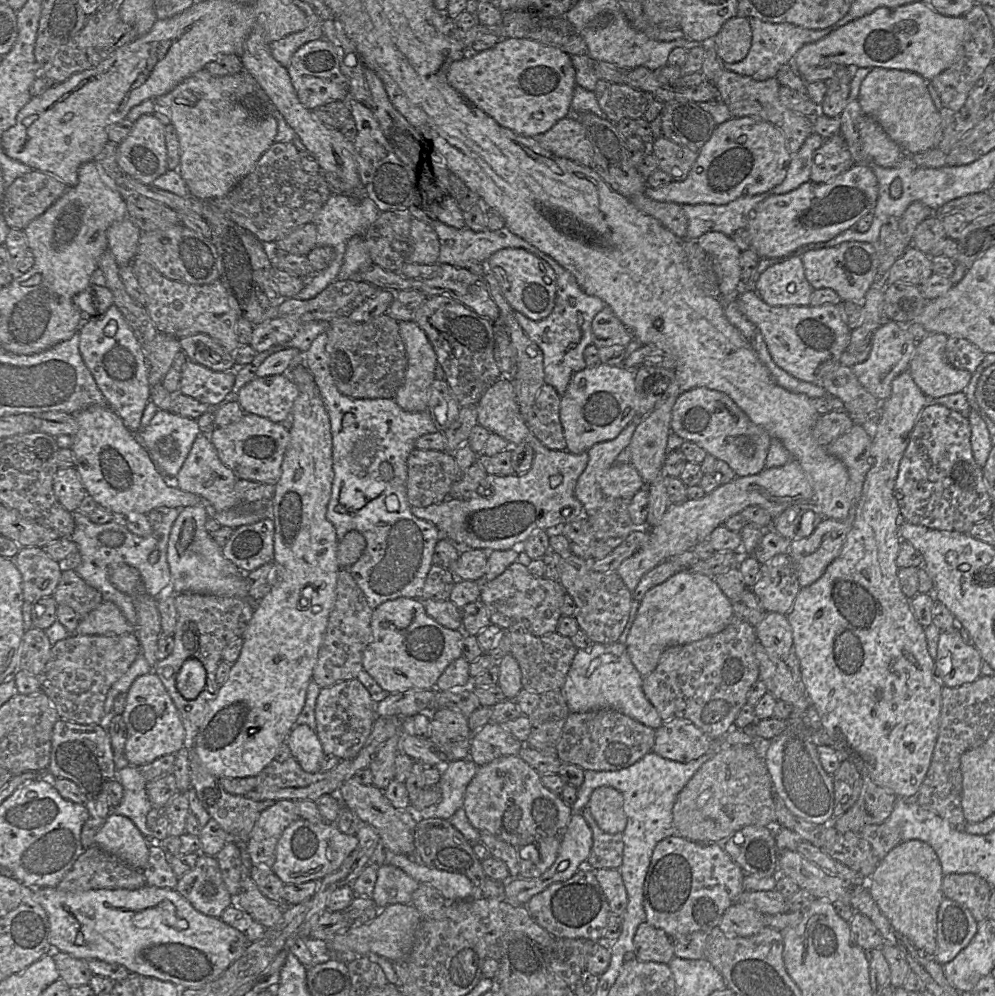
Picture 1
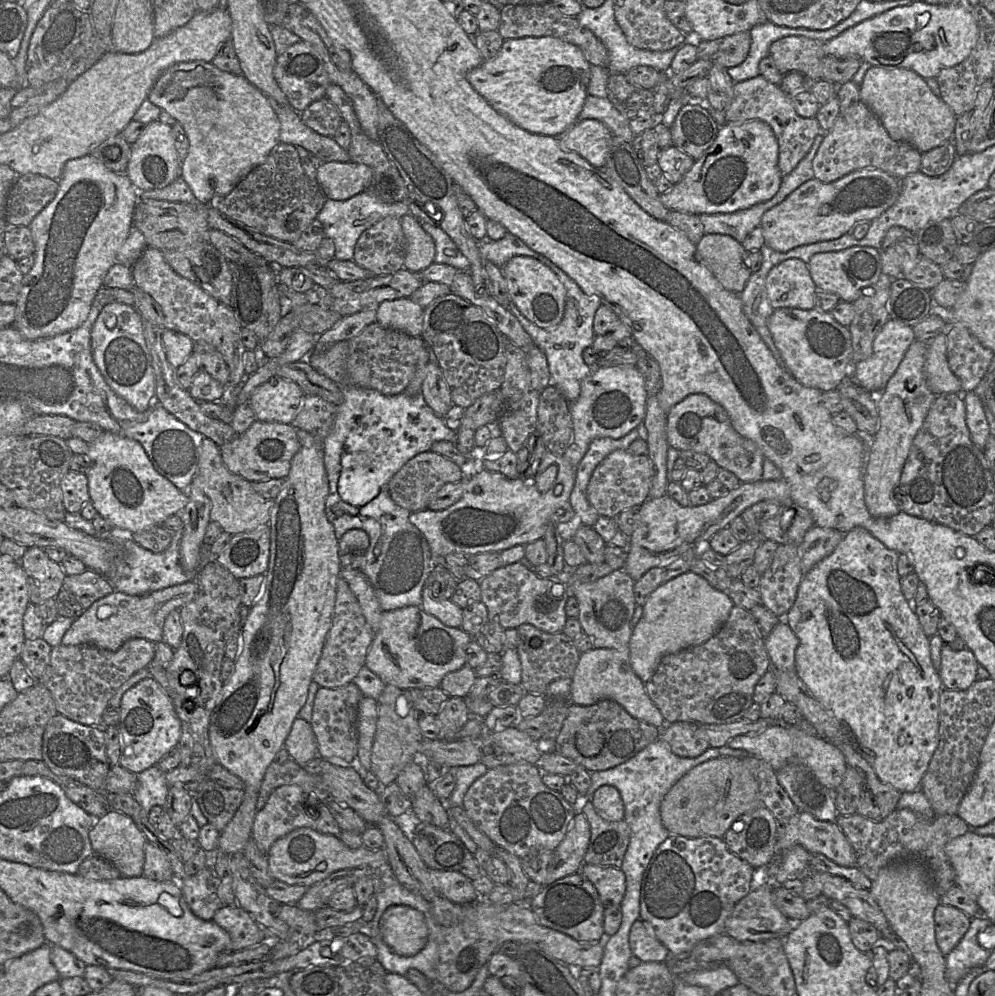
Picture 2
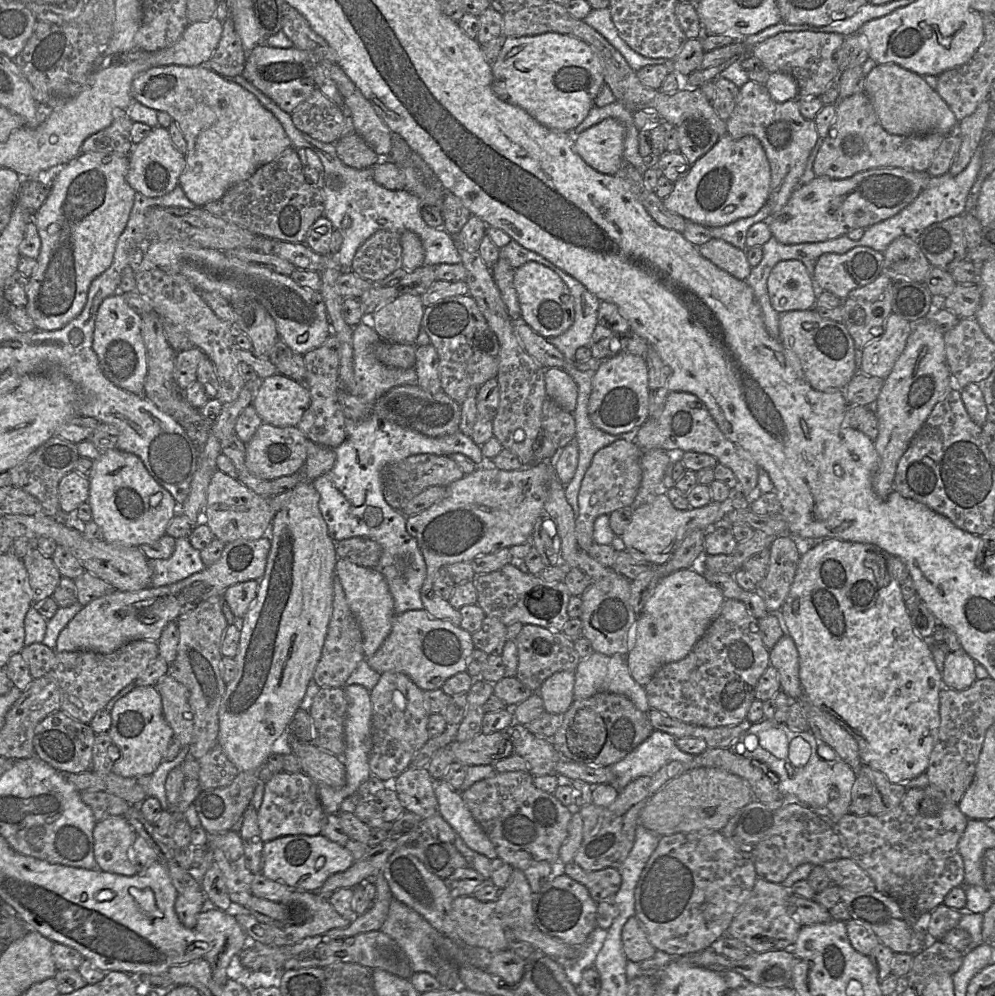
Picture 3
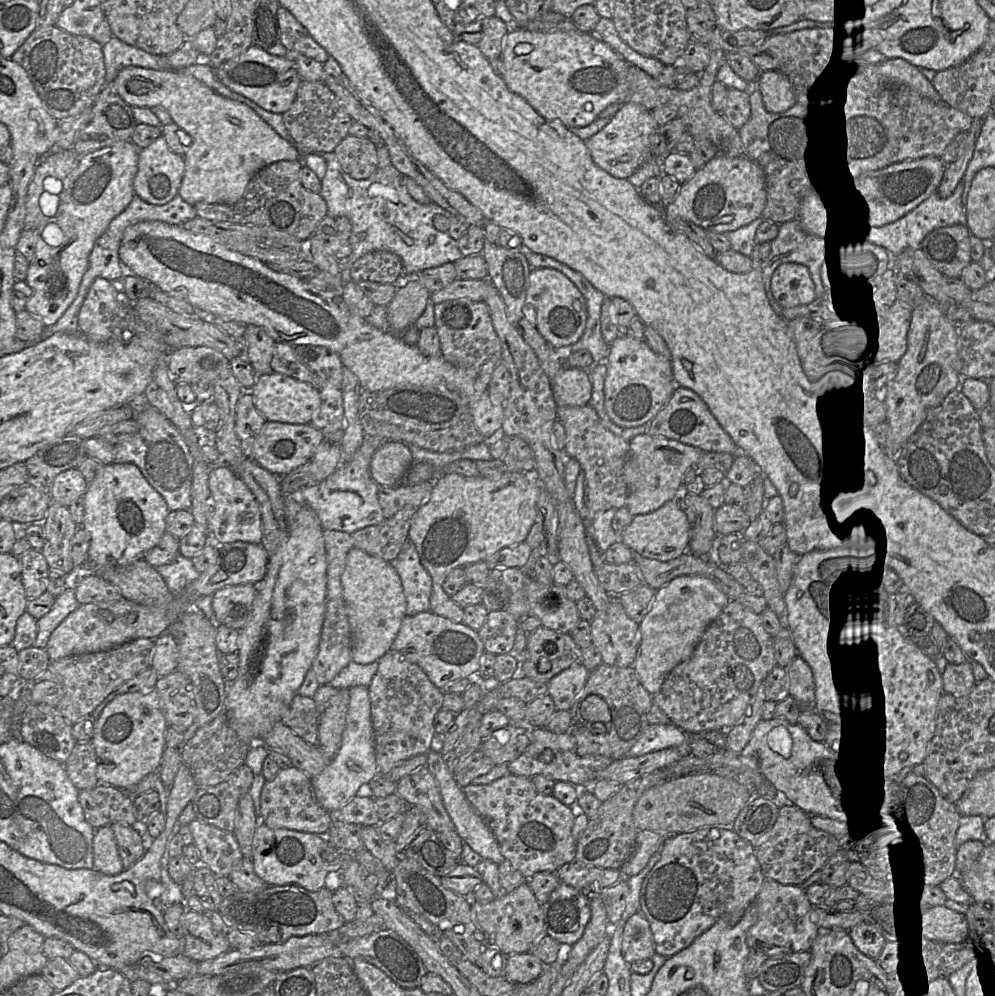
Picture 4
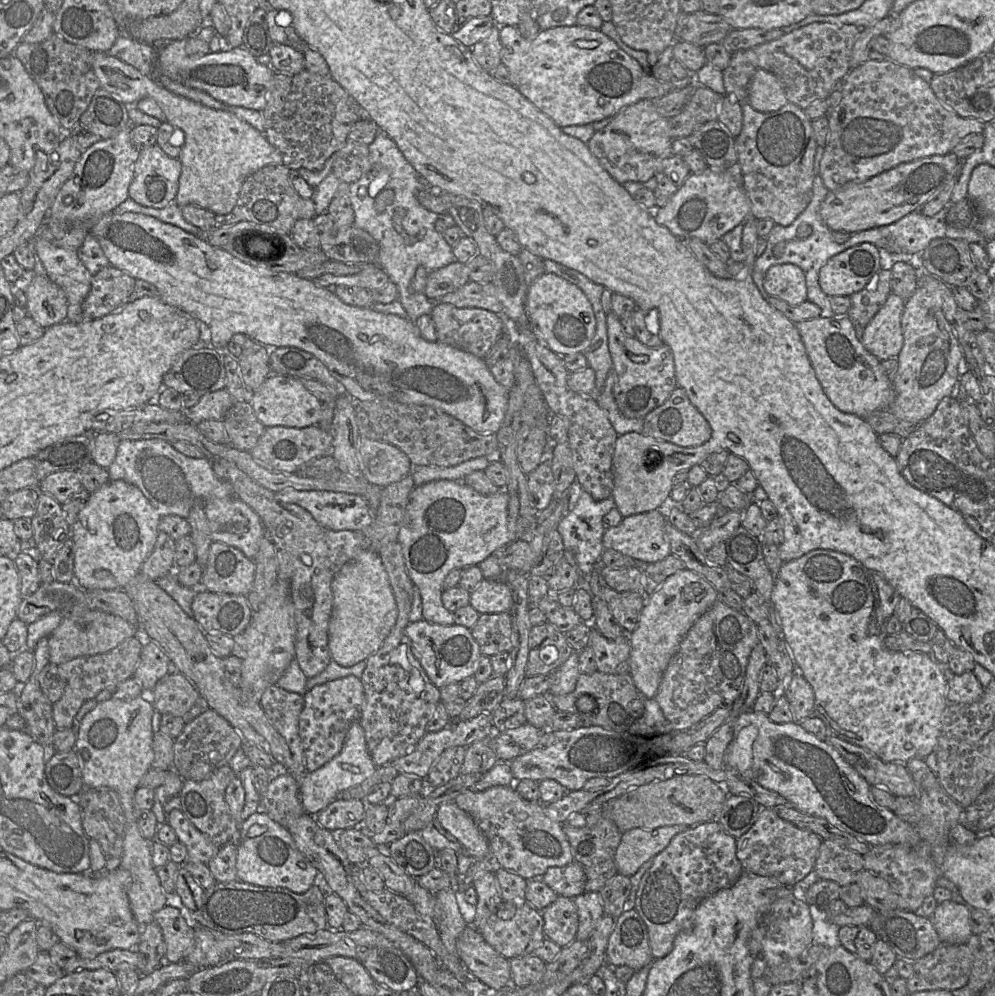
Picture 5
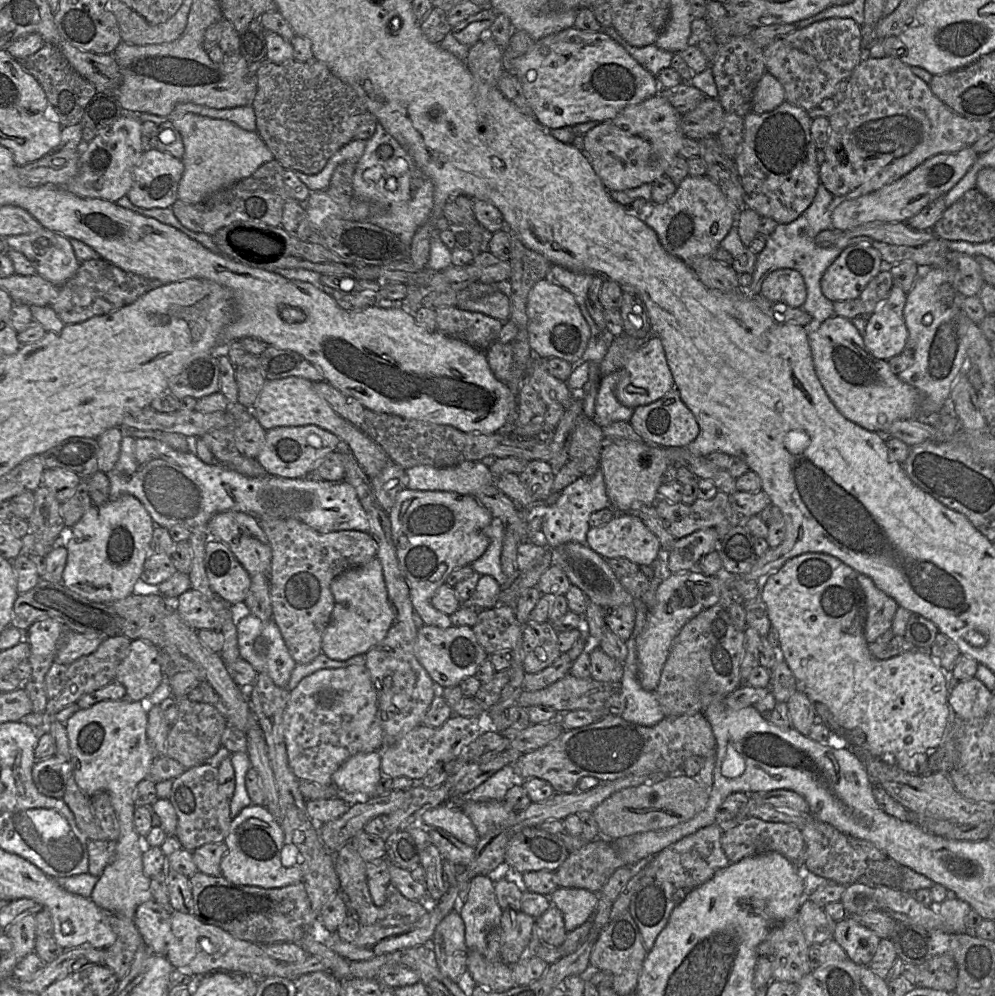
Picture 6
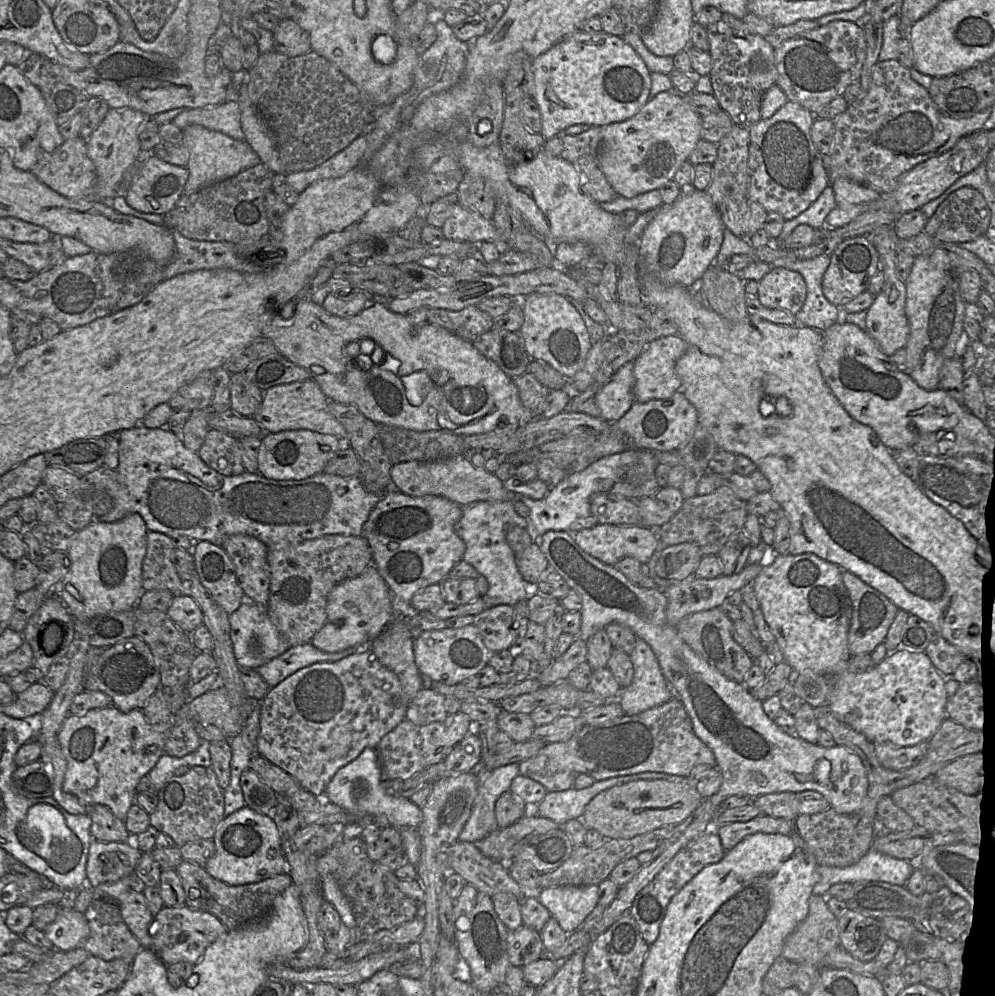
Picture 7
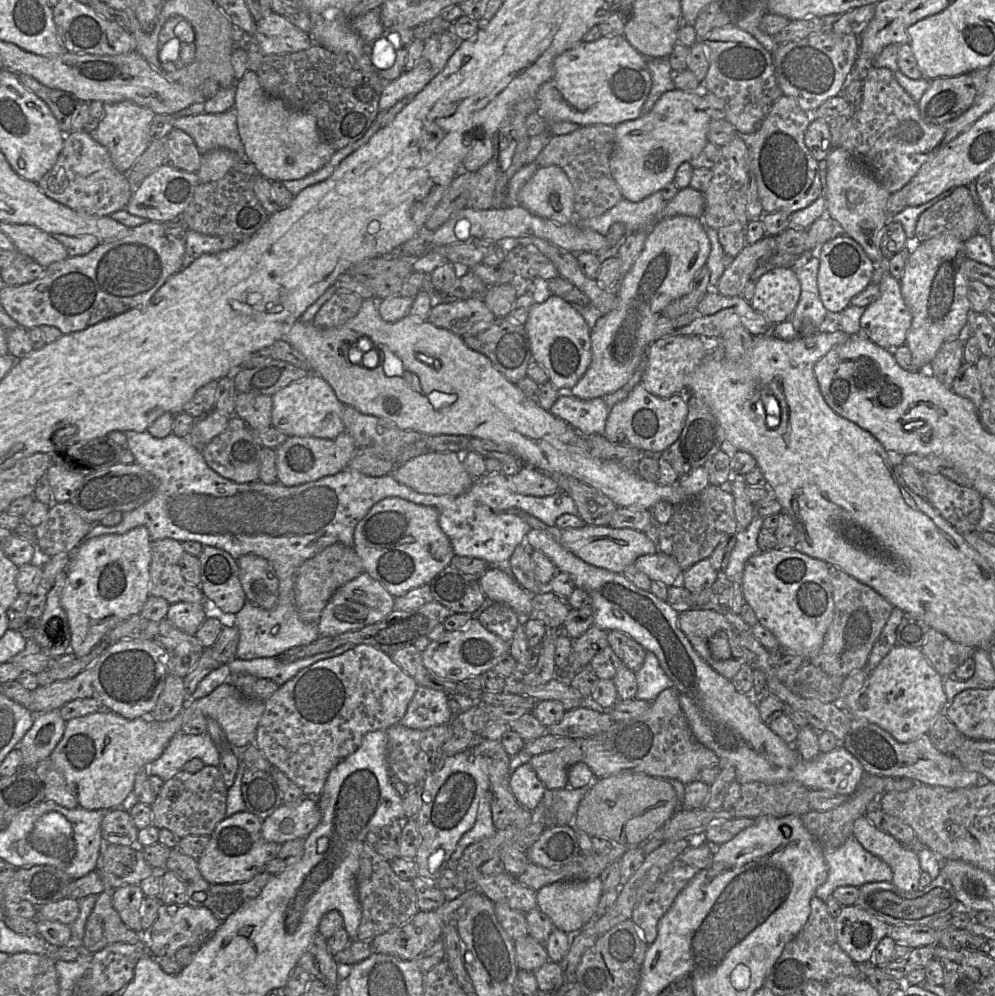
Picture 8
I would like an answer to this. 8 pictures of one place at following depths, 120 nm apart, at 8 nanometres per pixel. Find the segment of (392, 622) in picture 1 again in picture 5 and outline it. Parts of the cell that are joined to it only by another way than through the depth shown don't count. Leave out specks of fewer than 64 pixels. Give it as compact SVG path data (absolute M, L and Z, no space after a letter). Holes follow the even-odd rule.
M422 619L409 622L406 634L411 640L413 655L436 687L442 688L451 683L460 683L474 675L482 653L471 629L458 624L443 625Z

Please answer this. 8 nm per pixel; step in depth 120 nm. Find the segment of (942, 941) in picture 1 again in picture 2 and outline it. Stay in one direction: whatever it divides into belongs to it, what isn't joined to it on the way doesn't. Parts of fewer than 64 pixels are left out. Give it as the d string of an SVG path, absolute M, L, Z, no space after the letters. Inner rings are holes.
M939 903L933 919L937 946L947 956L968 929L971 917L956 907Z

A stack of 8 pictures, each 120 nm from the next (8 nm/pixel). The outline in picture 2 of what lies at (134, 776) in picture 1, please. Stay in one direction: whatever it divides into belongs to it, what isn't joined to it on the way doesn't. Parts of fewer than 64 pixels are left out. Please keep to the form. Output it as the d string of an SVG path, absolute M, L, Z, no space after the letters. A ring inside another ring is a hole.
M154 765L137 774L137 787L133 793L143 816L148 817L150 809L157 805L164 807L168 793L166 773Z

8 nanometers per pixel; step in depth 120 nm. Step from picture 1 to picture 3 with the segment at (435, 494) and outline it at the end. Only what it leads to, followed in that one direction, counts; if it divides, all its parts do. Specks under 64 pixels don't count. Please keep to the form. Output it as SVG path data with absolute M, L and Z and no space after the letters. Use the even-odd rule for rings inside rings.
M435 454L412 455L397 464L386 466L386 471L384 471L384 497L391 507L403 511L407 503L425 489L432 486L447 487L464 476L466 474L450 456Z

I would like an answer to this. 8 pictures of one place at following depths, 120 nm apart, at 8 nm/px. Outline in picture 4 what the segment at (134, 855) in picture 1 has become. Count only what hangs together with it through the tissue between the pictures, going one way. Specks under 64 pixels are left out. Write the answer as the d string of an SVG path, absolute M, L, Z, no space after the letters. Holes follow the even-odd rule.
M111 825L95 829L93 855L94 869L106 875L116 875L125 869Z

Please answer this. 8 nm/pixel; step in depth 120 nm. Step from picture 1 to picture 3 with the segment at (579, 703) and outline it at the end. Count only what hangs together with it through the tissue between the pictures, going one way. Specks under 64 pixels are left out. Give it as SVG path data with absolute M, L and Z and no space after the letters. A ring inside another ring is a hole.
M594 652L589 658L580 660L575 671L574 700L587 699L601 692L621 694L628 697L641 711L648 713L651 709L645 687L638 684L629 672L627 655L615 654L607 656Z

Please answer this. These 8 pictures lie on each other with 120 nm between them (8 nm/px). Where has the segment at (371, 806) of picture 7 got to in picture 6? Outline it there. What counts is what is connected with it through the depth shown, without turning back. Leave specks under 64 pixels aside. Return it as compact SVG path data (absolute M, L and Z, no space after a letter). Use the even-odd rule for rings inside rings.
M379 752L357 753L333 773L331 784L356 796L357 800L368 800L375 795L381 777ZM443 803L426 810L421 815L418 825L440 829L473 848L480 838L469 817L451 803Z

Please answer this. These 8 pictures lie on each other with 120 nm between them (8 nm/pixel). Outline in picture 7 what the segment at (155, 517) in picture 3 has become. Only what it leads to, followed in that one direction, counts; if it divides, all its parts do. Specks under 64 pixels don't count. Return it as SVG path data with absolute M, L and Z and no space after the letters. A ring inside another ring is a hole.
M138 513L105 523L94 520L78 530L67 550L68 568L53 593L75 619L88 620L98 614L134 609L146 592L142 587L142 564L147 552L148 529Z

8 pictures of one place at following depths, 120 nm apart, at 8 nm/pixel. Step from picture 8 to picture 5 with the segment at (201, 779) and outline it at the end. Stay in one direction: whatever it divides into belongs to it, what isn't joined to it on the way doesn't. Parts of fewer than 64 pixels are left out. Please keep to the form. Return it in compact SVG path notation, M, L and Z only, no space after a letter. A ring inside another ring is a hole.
M228 766L216 769L211 775L200 781L184 779L179 793L180 810L183 815L215 845L237 845L240 839L239 824L230 812L225 801L225 790L230 780L237 774Z

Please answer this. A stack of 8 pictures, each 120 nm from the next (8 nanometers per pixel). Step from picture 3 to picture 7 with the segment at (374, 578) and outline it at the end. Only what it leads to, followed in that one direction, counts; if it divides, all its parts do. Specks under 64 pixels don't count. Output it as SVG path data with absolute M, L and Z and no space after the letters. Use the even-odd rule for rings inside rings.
M371 563L359 576L346 579L331 590L326 606L327 620L311 643L318 649L335 653L347 648L370 644L393 619L393 594Z

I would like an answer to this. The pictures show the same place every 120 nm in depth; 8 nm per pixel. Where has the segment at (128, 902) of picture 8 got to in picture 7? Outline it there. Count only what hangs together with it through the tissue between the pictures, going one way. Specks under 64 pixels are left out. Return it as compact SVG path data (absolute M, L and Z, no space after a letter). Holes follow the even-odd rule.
M133 889L122 894L116 900L121 916L130 931L143 948L152 948L151 925L155 917L148 908L146 898L141 890Z

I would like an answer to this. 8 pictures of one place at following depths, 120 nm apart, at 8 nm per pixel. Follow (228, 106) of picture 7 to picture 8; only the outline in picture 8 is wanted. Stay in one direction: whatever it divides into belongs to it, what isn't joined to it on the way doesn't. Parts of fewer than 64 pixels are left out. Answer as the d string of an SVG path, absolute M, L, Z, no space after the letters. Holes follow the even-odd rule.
M234 107L223 113L203 112L179 117L172 121L172 126L185 132L193 140L201 156L212 150L226 149L244 157Z

